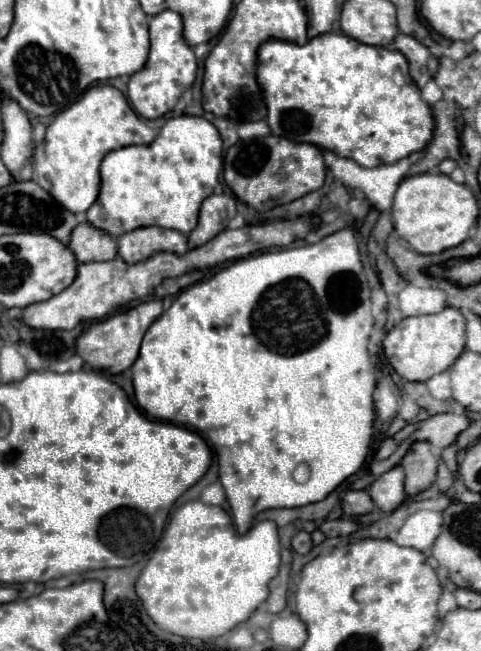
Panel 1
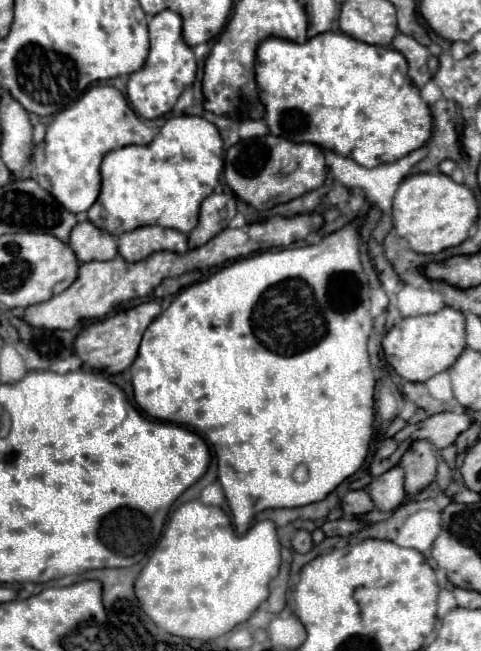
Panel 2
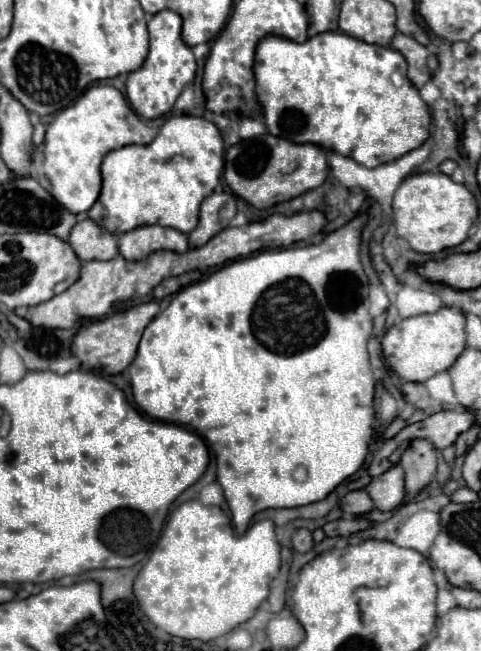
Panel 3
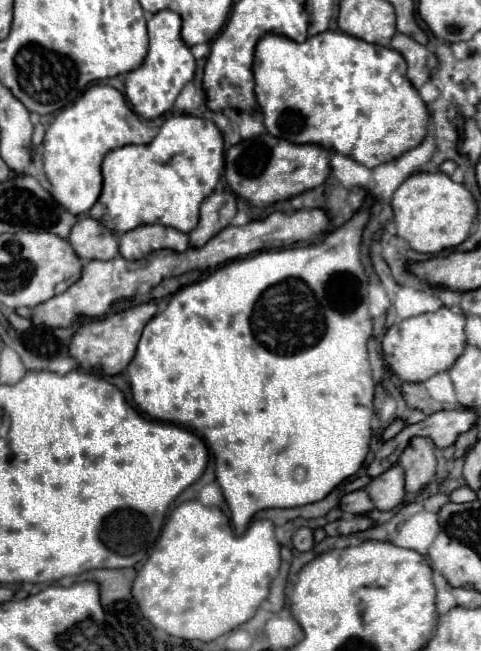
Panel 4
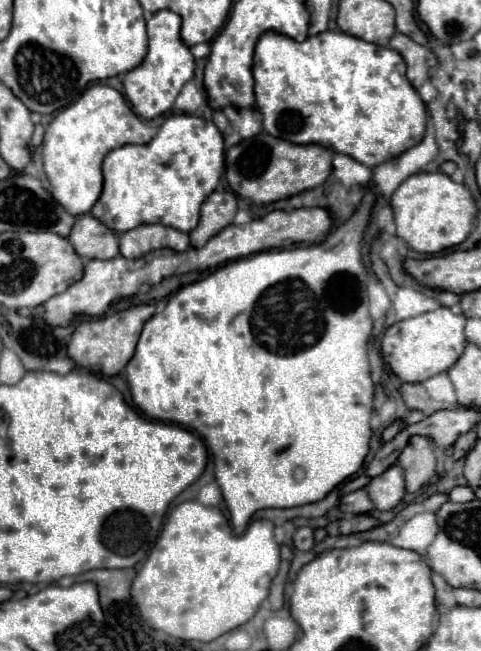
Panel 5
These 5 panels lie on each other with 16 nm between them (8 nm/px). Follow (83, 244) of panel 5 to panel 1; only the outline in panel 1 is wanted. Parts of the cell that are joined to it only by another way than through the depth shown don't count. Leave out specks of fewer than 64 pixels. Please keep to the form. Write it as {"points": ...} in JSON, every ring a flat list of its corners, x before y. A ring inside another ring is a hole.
{"points":[[82,222,72,230,70,248,76,254,78,262,92,260,112,260,116,258,116,238,108,232,94,228,90,222]]}

